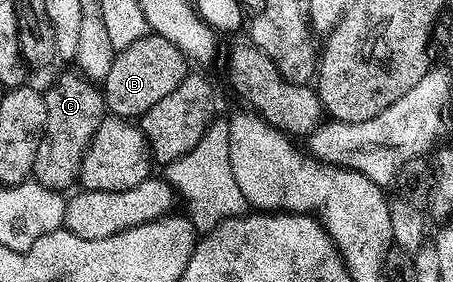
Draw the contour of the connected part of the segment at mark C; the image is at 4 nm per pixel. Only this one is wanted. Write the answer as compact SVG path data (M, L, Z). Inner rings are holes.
M81 72L62 73L47 89L44 89L48 123L40 139L40 151L36 151L33 180L46 188L66 191L78 180L80 163L96 127L108 116L106 98L101 88L89 76Z

